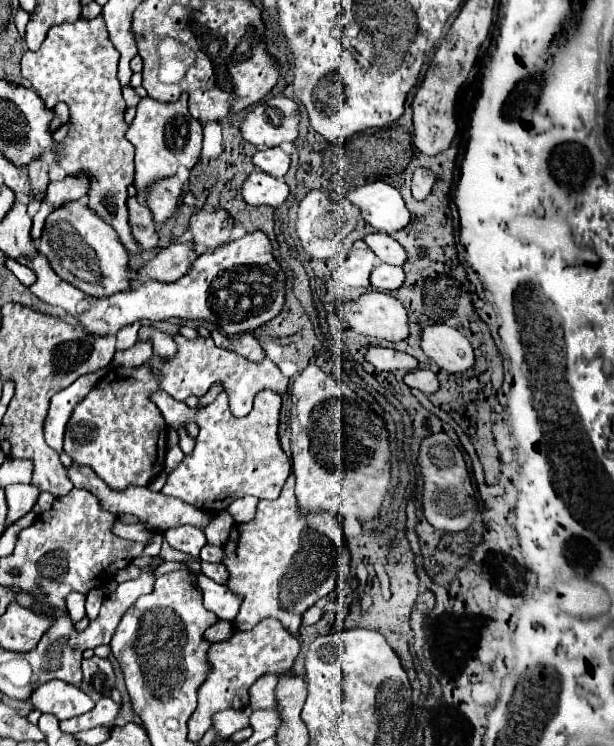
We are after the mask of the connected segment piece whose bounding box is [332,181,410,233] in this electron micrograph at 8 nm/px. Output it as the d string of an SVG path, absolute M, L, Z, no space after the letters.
M376 181L346 193L338 189L332 193L332 199L350 199L360 207L364 221L370 223L376 231L396 233L410 223L410 211L400 191L386 181Z

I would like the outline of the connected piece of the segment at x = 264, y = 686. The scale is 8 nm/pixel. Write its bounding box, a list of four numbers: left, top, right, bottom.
[250,673,288,709]

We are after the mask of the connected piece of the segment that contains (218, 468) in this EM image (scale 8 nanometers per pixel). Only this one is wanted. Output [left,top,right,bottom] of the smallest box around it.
[154,391,290,515]

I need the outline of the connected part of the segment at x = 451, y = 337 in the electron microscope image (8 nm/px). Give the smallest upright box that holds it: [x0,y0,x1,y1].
[422,325,474,373]

